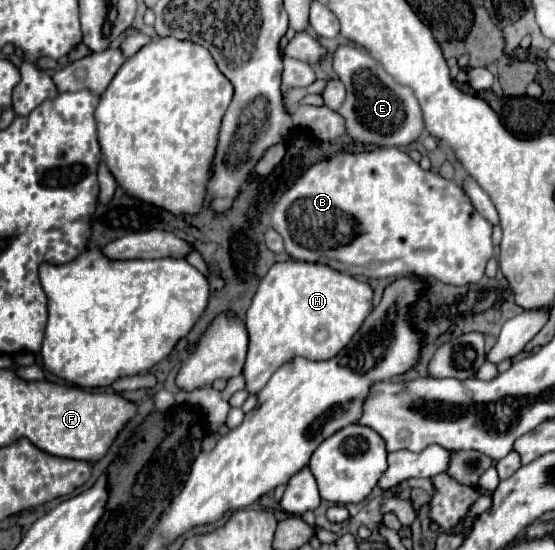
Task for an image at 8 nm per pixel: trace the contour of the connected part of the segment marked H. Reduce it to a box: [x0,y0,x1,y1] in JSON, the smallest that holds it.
[243,260,373,394]

